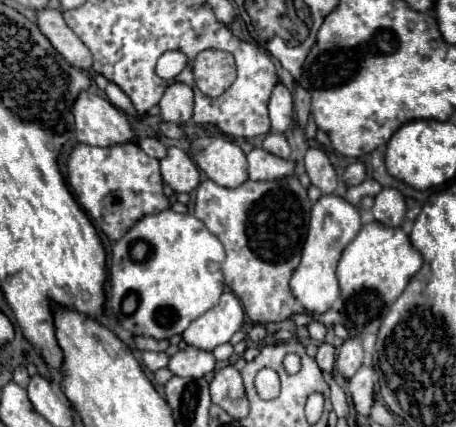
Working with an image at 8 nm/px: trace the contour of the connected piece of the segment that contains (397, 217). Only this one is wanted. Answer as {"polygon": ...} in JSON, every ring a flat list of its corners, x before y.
{"polygon":[[392,187,382,189,376,195,376,201,372,207,374,219,384,223,386,227,400,227,406,221,406,211,408,211,408,207,406,207,404,195]]}

